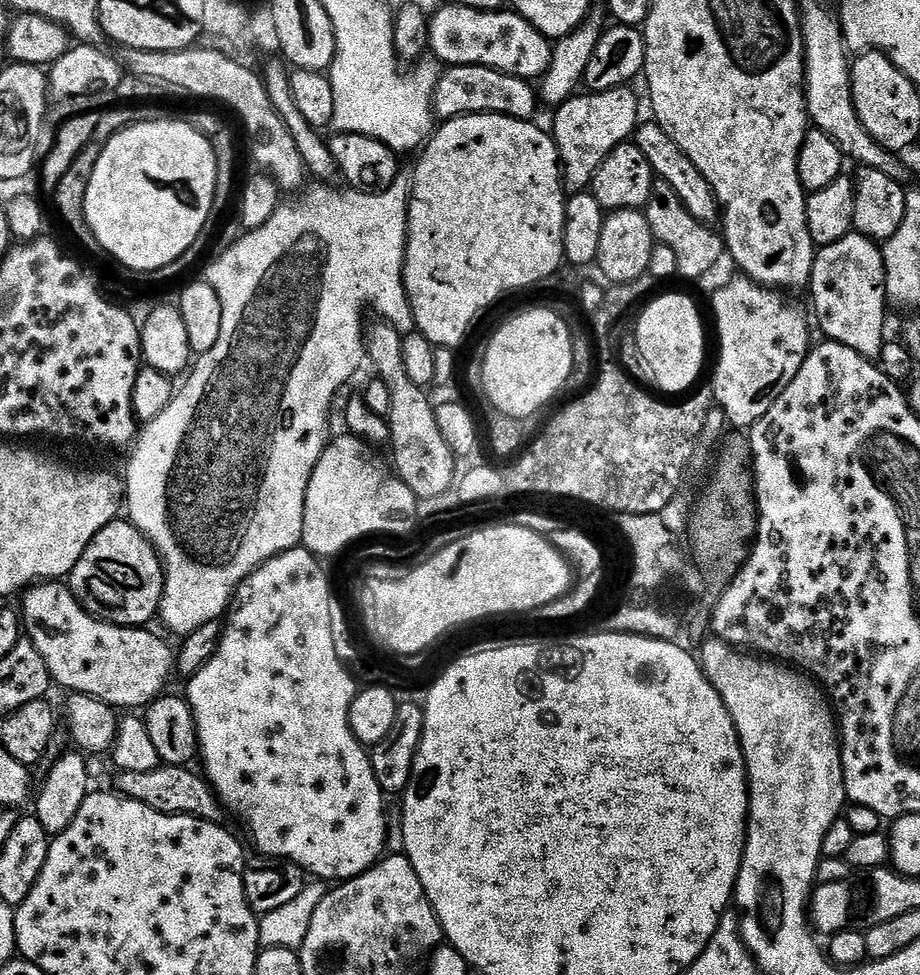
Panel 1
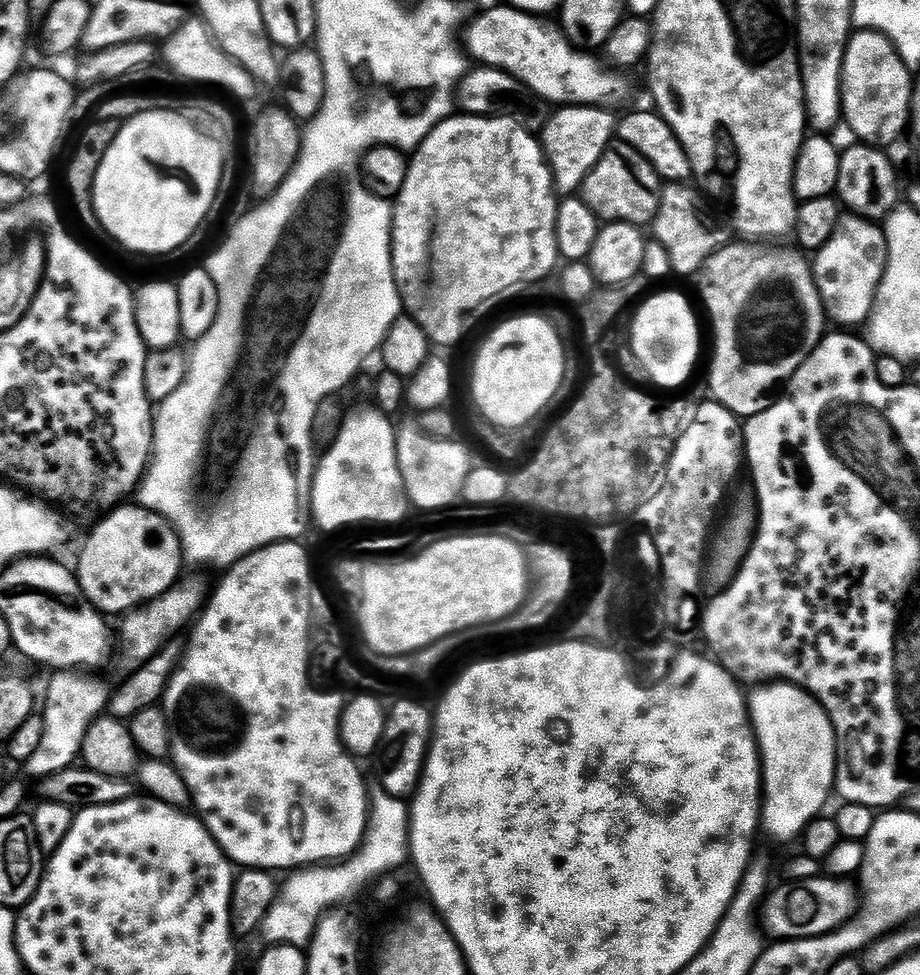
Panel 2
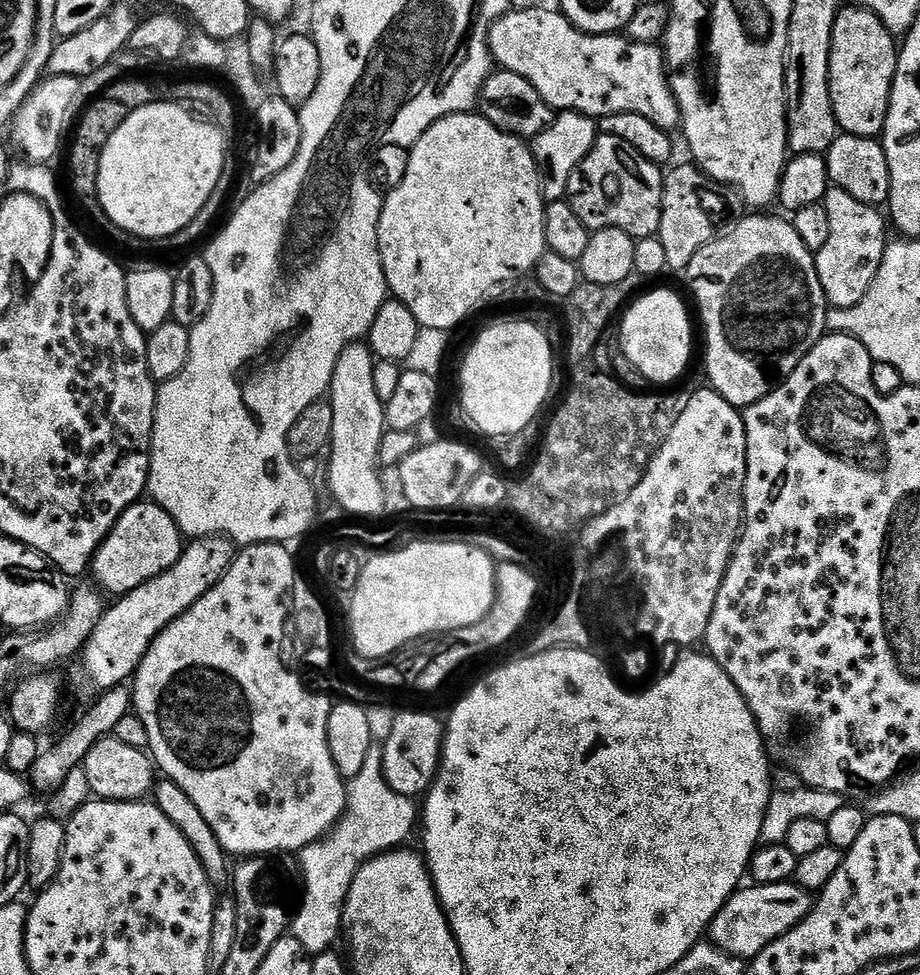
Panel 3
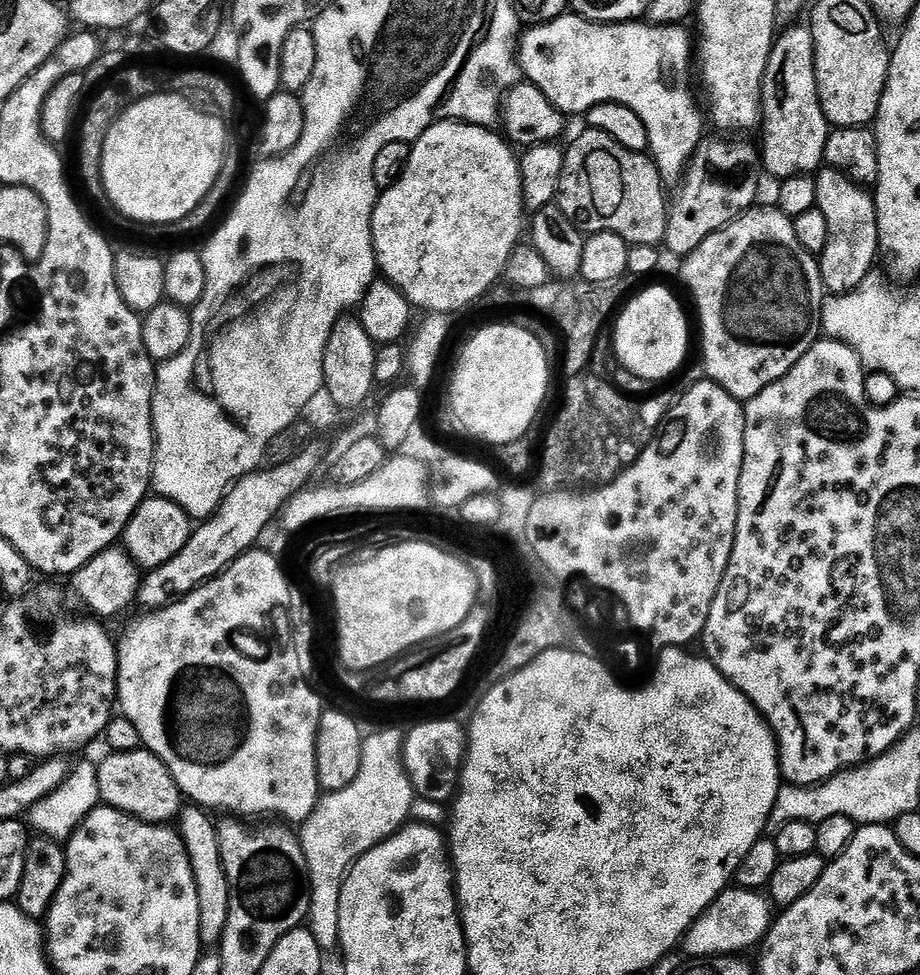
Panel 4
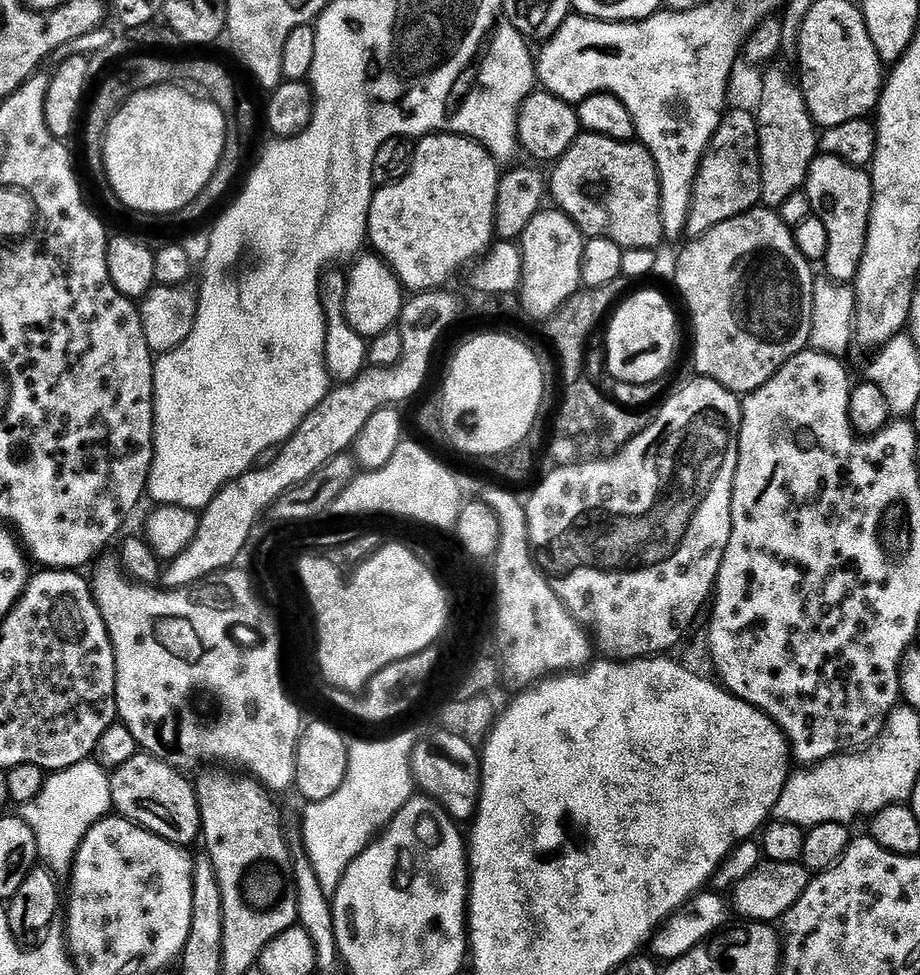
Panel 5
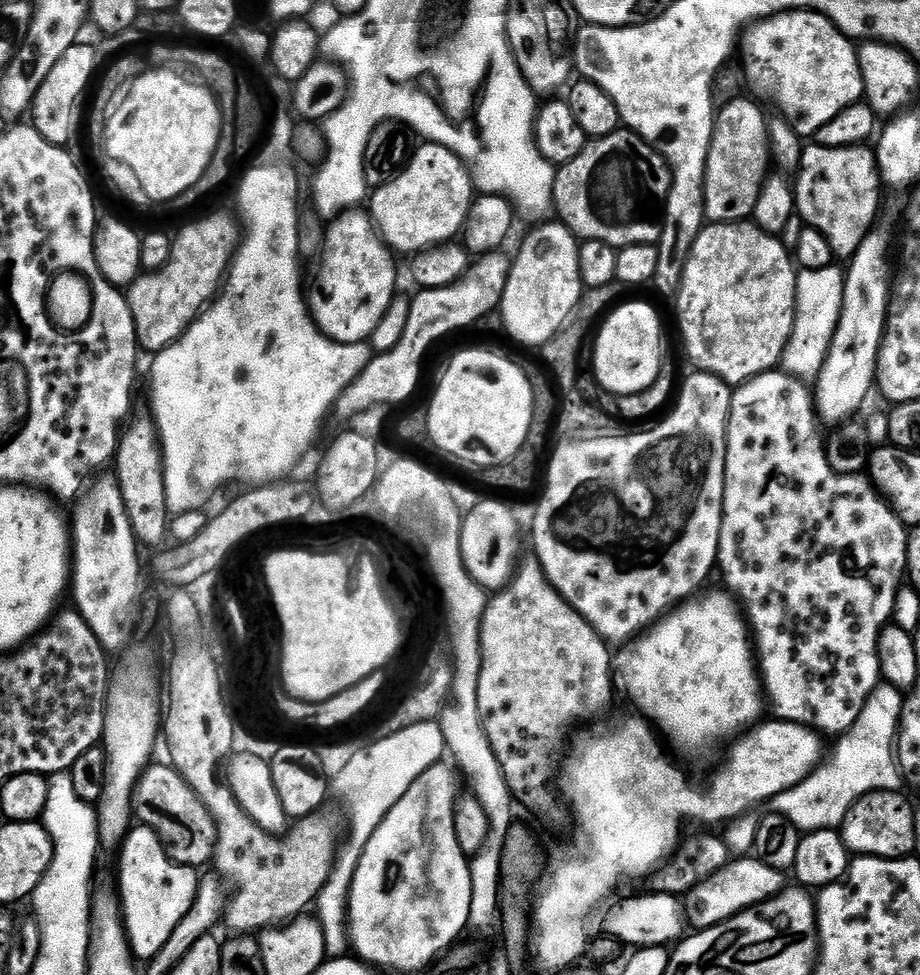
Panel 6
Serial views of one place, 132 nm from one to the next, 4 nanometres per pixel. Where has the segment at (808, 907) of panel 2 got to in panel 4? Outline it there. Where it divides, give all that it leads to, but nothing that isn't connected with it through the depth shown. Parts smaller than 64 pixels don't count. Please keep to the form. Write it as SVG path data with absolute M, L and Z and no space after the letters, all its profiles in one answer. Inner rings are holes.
M729 886L690 926L684 936L682 949L688 958L715 958L739 953L739 948L759 945L774 923L774 912L769 901L759 891Z

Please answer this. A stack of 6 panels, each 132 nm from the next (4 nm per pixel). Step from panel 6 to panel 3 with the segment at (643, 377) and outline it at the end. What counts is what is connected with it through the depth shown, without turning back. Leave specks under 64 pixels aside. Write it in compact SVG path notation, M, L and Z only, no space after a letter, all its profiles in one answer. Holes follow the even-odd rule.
M656 288L641 300L635 300L627 305L624 321L620 324L620 344L624 347L624 356L646 379L656 384L672 384L687 370L692 360L692 320L688 317L688 308L683 298L668 288Z

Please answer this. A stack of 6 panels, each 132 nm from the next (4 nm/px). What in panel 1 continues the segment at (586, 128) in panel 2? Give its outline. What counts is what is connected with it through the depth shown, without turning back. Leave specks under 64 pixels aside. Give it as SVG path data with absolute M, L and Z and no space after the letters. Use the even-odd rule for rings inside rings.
M625 86L605 92L577 94L555 109L550 135L556 142L564 187L569 193L585 191L604 159L635 133L642 117L640 104L632 90Z

